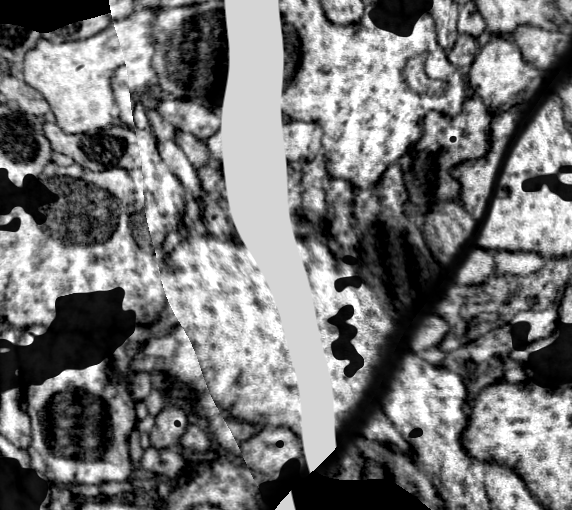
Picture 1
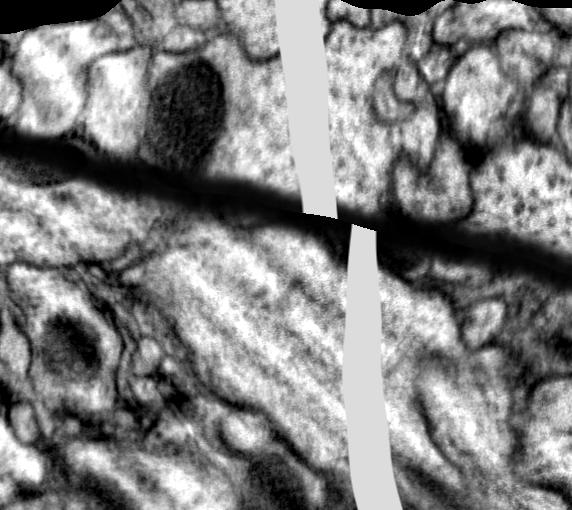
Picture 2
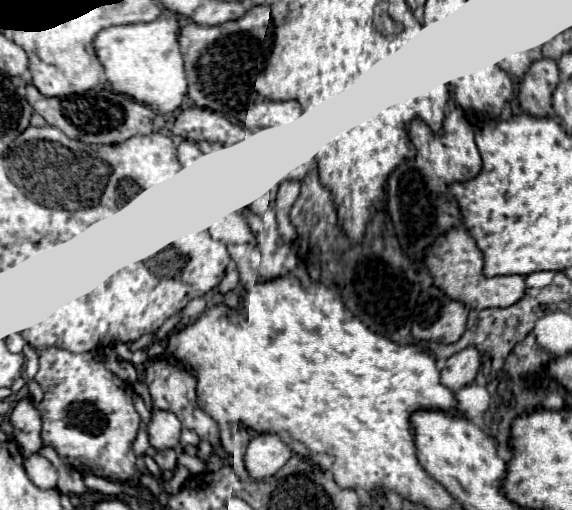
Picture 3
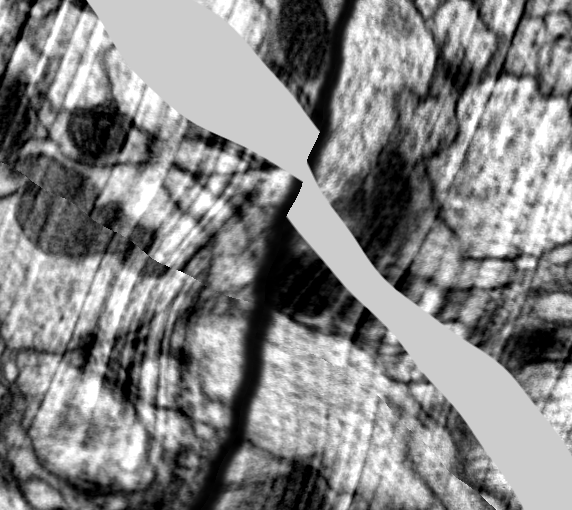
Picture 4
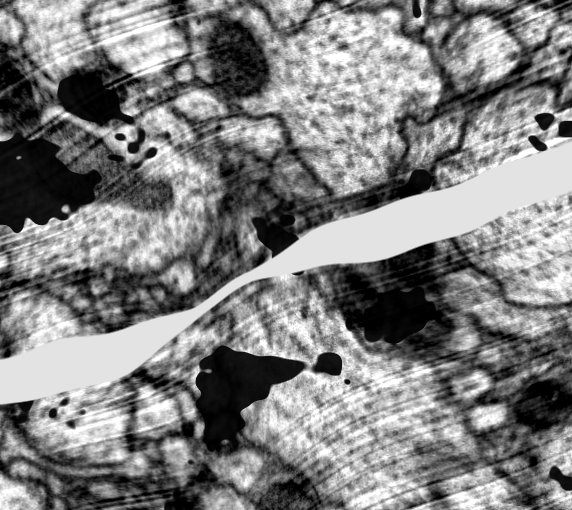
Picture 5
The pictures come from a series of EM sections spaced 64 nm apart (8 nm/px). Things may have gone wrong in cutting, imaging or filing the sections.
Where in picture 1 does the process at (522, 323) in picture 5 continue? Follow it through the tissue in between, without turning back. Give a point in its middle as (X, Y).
(451, 235)

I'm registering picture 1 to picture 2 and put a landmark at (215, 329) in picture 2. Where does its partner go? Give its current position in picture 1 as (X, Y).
(241, 351)

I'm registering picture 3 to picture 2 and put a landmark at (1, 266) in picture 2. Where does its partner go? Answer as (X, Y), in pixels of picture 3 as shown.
(39, 348)

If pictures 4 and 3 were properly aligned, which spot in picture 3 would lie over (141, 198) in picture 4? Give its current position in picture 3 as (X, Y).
(152, 170)

